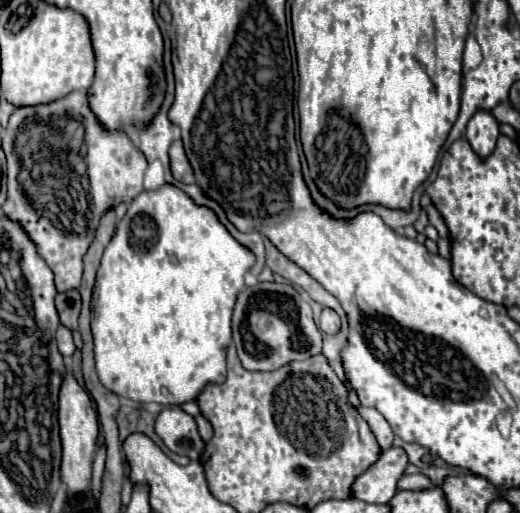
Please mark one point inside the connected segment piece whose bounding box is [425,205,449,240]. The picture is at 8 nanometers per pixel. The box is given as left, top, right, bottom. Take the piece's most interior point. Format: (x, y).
(435, 218)

